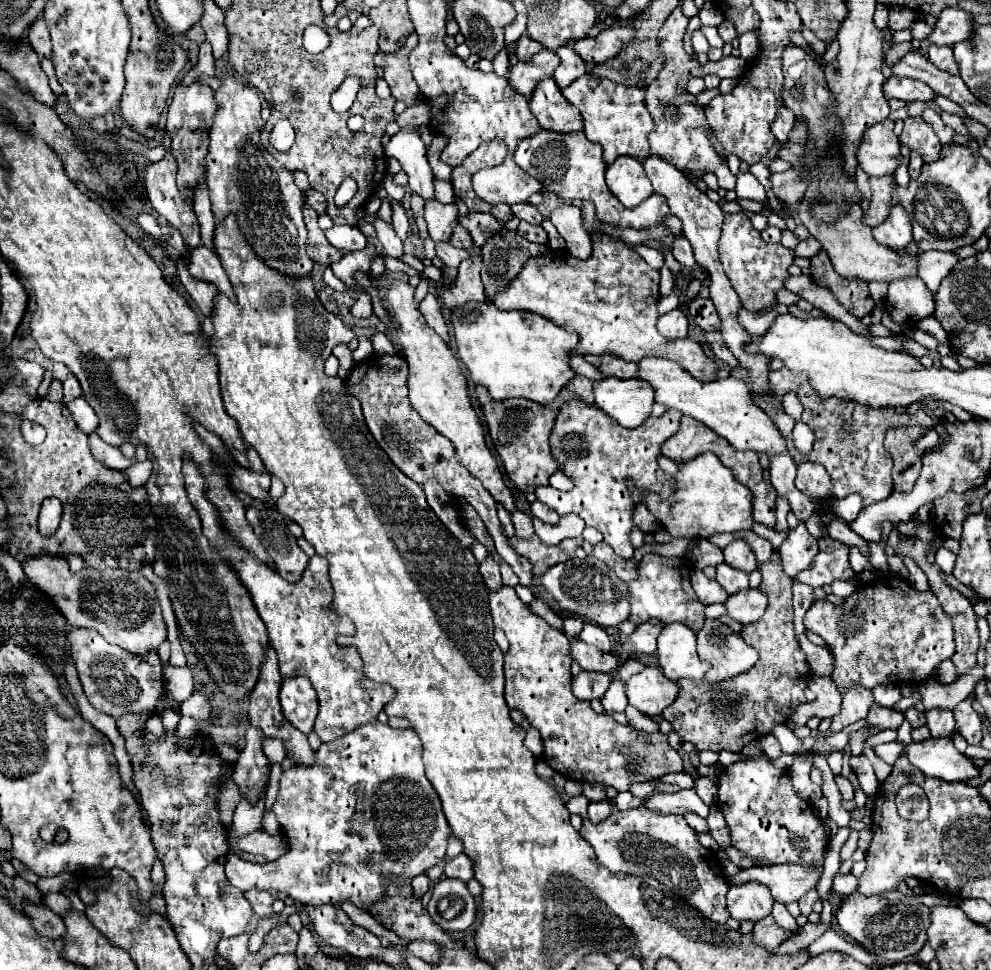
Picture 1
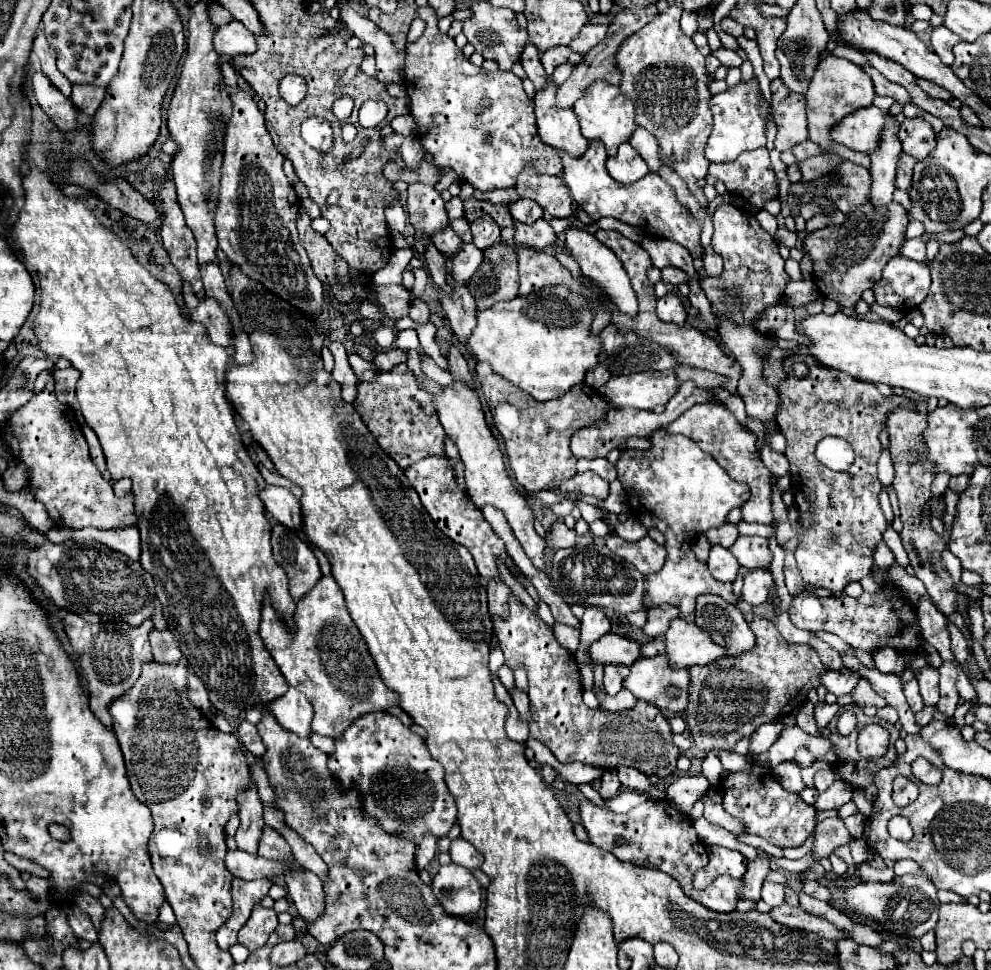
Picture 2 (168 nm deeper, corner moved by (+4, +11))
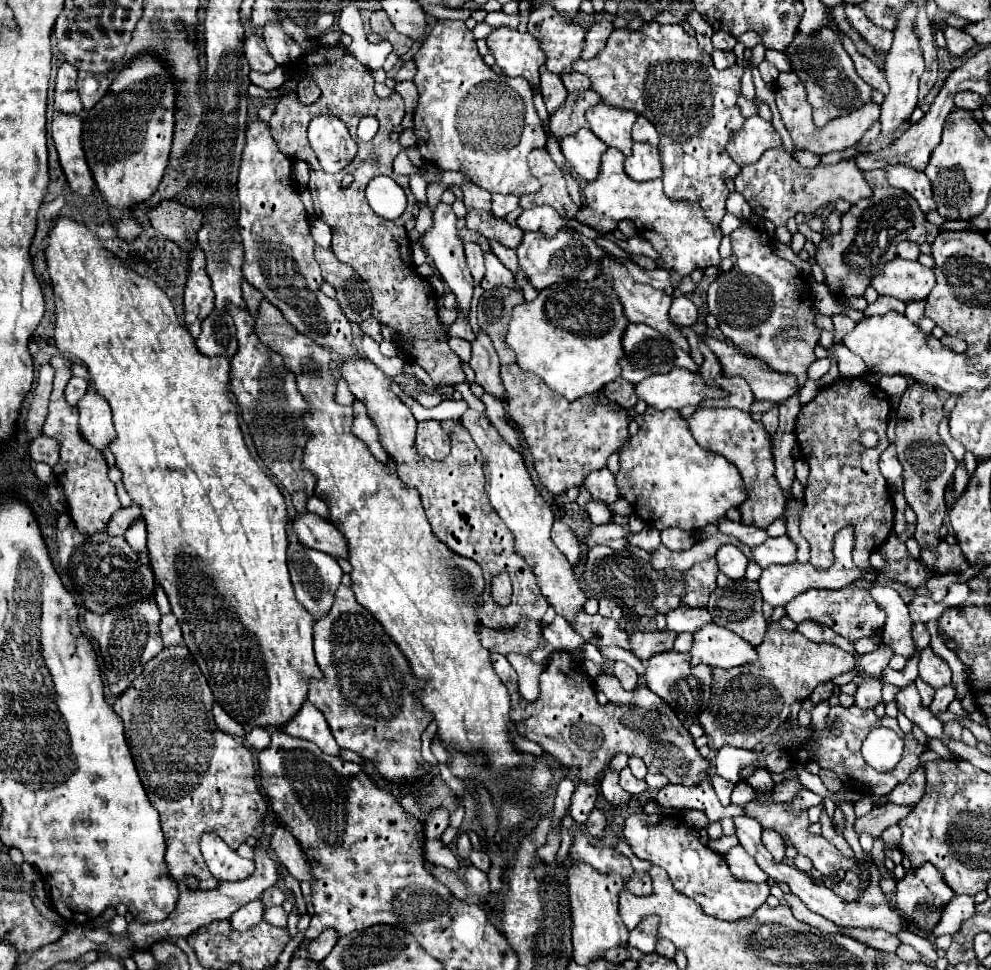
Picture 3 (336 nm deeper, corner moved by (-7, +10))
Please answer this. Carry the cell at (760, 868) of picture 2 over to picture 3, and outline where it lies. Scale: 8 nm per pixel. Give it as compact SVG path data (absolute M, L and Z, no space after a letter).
M769 828L763 830L763 844L773 854L773 858L777 862L783 860L783 856L785 856L785 842L783 842L783 838L775 830L769 830Z

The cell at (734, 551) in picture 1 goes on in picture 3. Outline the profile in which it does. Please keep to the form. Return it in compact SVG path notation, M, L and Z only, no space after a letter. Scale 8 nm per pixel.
M789 536L767 538L761 546L753 548L753 560L761 568L767 568L771 564L791 564L797 560L797 546Z

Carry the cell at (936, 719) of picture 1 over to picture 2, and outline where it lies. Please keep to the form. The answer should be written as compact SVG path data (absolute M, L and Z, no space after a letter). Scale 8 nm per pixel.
M924 667L918 673L918 683L920 683L920 695L924 699L926 705L934 707L940 701L940 693L938 693L938 675L934 667Z

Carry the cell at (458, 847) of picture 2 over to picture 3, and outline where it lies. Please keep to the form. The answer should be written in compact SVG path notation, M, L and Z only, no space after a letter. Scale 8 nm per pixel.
M485 850L471 852L471 854L469 854L469 860L471 860L471 862L473 862L473 866L477 866L479 870L483 870L483 872L489 872L491 860L489 860L489 856L487 856L487 852L485 852Z

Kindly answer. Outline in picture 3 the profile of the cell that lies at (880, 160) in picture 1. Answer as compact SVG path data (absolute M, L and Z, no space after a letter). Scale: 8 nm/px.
M793 72L779 74L773 92L775 92L775 100L777 100L777 108L779 108L781 120L783 120L785 128L789 130L795 146L801 148L801 150L815 152L819 156L823 156L827 152L833 152L833 150L845 150L849 146L855 146L861 140L863 132L867 132L869 126L875 120L879 120L879 106L875 102L867 102L861 108L857 108L855 112L831 120L825 128L817 128L813 122L812 108L810 104L805 102L805 90L803 90L803 86L799 84L799 78Z

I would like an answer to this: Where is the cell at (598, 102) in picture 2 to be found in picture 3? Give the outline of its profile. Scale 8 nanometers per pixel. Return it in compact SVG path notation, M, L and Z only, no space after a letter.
M597 104L587 110L589 128L597 138L601 138L607 146L619 148L625 156L631 156L631 126L635 124L637 114L631 110L613 108L607 104Z

